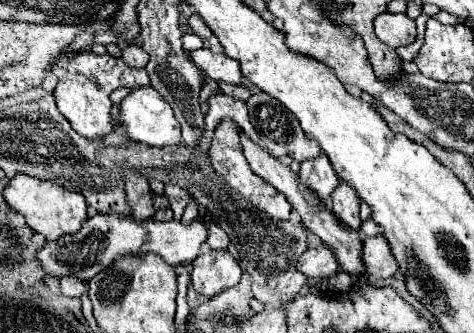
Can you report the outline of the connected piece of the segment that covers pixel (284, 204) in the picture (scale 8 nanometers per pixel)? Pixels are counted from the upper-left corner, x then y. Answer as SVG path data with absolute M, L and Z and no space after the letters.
M221 120L215 128L215 136L213 136L213 144L209 148L209 160L211 160L211 166L215 170L217 176L221 176L229 186L231 190L239 192L249 208L253 210L259 210L259 212L265 212L269 214L271 218L277 218L277 220L289 220L291 216L291 208L289 208L289 200L285 200L285 196L281 196L281 192L277 192L271 184L265 184L265 180L261 180L261 176L257 176L245 156L243 156L243 148L241 148L241 134L239 134L239 124L233 122L233 120Z

